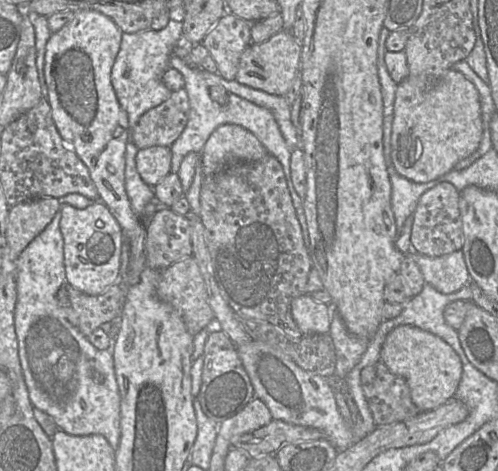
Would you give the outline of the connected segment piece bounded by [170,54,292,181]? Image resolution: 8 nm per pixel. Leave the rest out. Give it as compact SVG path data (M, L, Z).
M174 54L170 58L170 67L178 70L182 74L185 81L184 89L189 99L189 117L187 124L180 136L170 146L171 173L177 174L183 158L188 153L200 153L209 136L216 128L223 124L236 124L250 131L261 141L268 153L277 158L283 166L286 181L291 181L290 157L292 149L287 145L278 123L269 109L258 106L233 93L228 93L228 102L225 105L221 105L204 95L204 92L205 94L207 93L205 89L210 88L208 85L212 83L211 80L224 81L221 78L217 78L217 73L215 73L215 76L206 73L197 74L197 71L191 69L184 59Z

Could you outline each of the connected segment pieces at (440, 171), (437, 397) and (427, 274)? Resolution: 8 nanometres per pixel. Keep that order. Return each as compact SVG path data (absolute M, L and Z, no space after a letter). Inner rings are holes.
M450 69L438 78L408 76L397 85L391 158L399 175L416 183L436 180L474 153L482 134L479 92L462 73Z
M413 325L398 326L387 335L380 360L393 374L405 379L420 412L433 410L451 400L462 377L462 363L454 349L440 337Z
M411 251L418 264L425 283L443 294L459 291L470 282L470 275L462 251L429 257Z

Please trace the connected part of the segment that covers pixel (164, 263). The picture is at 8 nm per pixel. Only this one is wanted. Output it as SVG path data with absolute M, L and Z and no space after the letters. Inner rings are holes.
M162 207L152 215L146 230L147 266L162 271L175 262L192 256L191 222L187 216L173 212L171 207Z

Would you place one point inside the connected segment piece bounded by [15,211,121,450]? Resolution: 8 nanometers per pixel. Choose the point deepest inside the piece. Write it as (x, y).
(68, 378)

